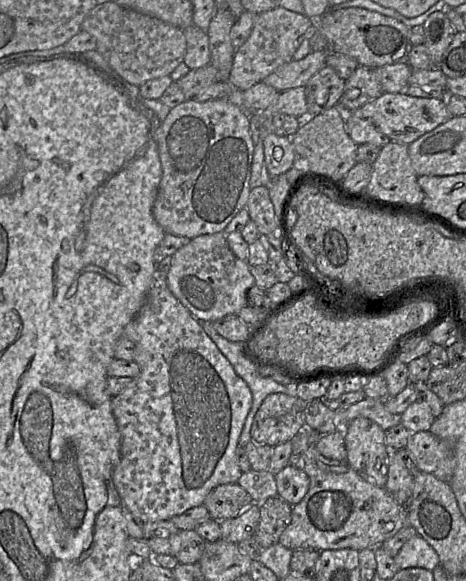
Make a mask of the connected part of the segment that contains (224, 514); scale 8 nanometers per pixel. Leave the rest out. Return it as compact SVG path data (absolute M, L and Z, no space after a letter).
M228 483L215 487L206 496L203 505L211 519L223 521L237 517L252 502L248 492L238 483Z

